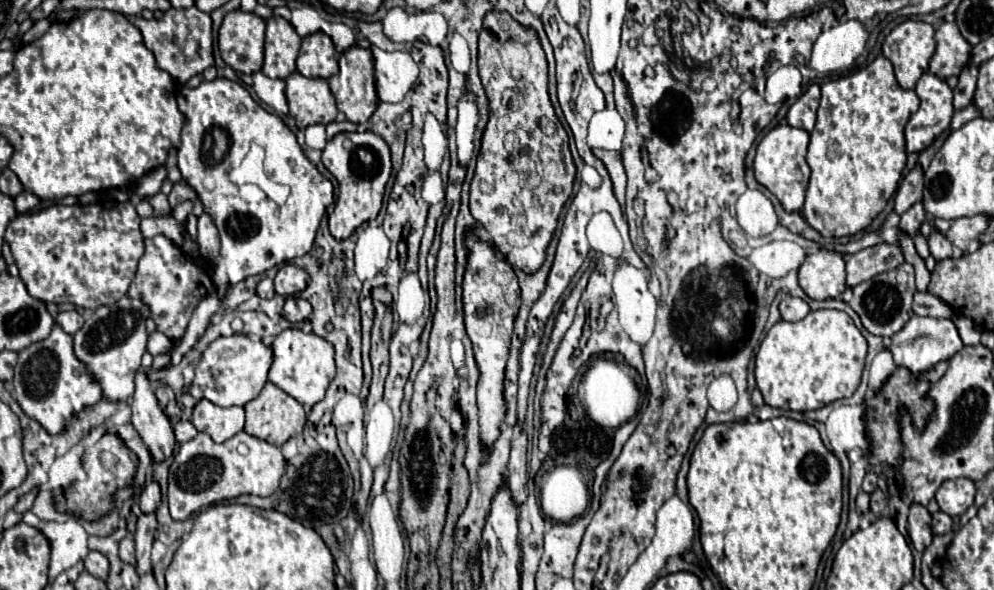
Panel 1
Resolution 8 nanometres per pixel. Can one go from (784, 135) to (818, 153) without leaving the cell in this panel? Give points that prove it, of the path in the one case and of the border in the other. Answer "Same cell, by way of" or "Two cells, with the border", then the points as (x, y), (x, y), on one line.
Two cells, with the border (802, 211), (803, 205), (805, 204), (807, 187), (811, 176), (811, 170), (806, 160), (806, 154), (808, 153), (808, 146), (810, 143), (811, 133)

